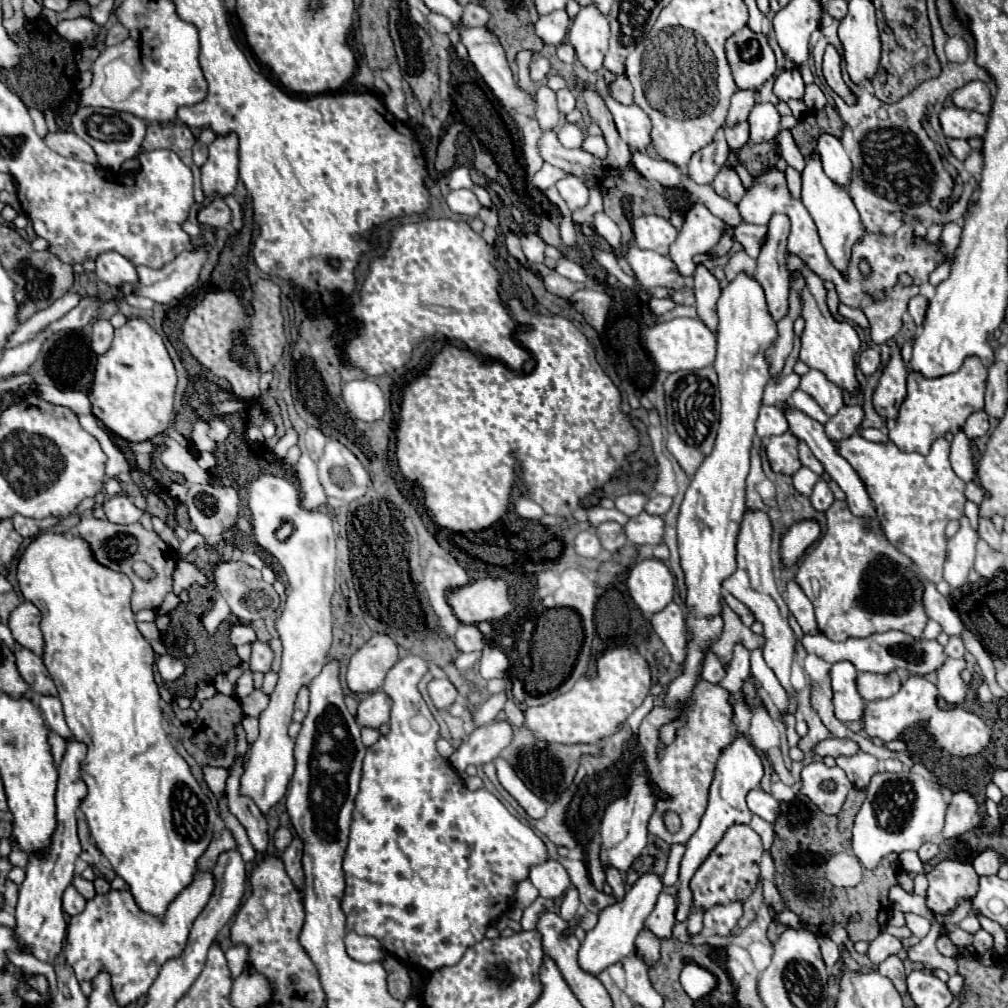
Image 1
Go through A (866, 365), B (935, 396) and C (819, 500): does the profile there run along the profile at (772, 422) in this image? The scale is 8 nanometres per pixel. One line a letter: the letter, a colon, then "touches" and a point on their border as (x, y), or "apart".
A: apart
B: apart
C: apart

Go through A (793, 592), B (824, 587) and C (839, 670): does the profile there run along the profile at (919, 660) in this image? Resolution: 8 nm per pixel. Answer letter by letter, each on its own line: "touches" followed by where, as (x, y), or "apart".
A: touches (812, 634)
B: touches (871, 634)
C: touches (848, 662)

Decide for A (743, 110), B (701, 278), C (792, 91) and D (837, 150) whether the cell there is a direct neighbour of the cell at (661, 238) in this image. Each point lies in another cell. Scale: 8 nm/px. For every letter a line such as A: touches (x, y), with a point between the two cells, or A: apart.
A: apart
B: apart
C: apart
D: apart

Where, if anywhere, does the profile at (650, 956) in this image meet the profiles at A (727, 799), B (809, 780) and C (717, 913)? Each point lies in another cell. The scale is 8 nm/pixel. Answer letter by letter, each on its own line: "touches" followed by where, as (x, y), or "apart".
A: apart
B: apart
C: apart

